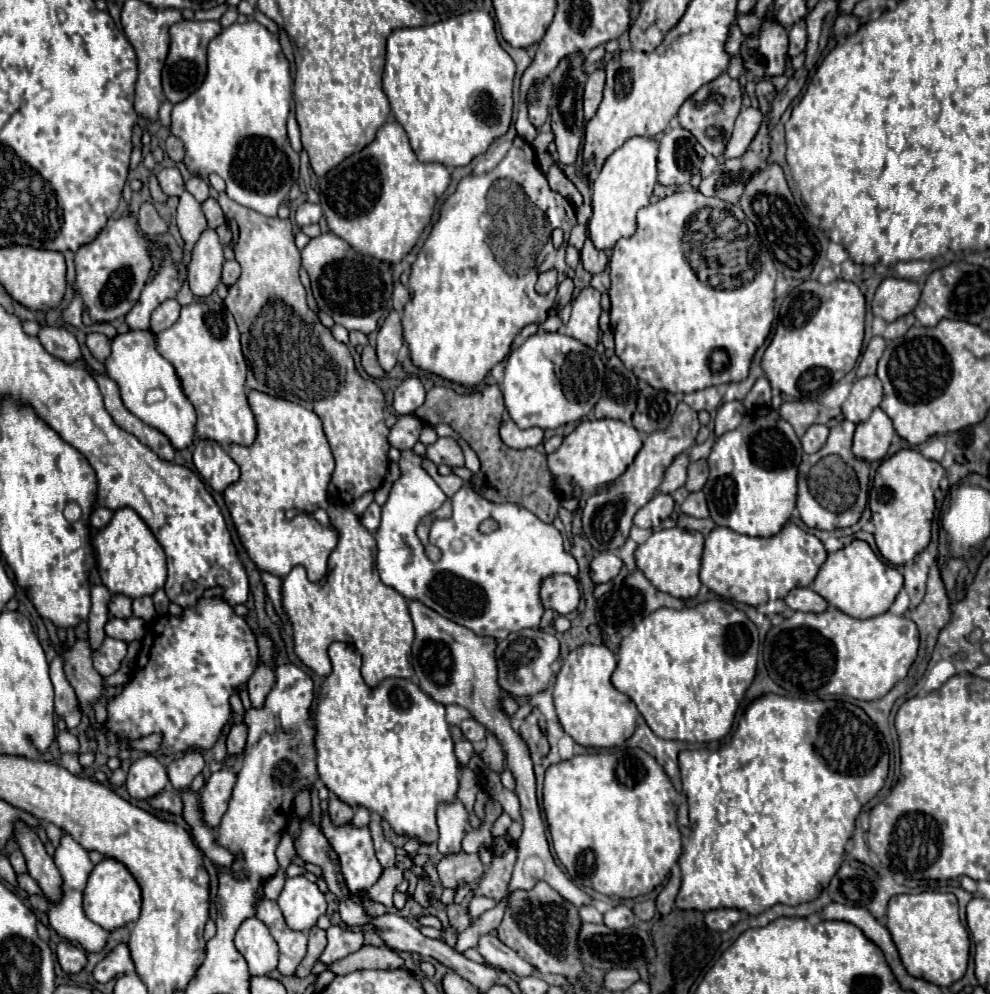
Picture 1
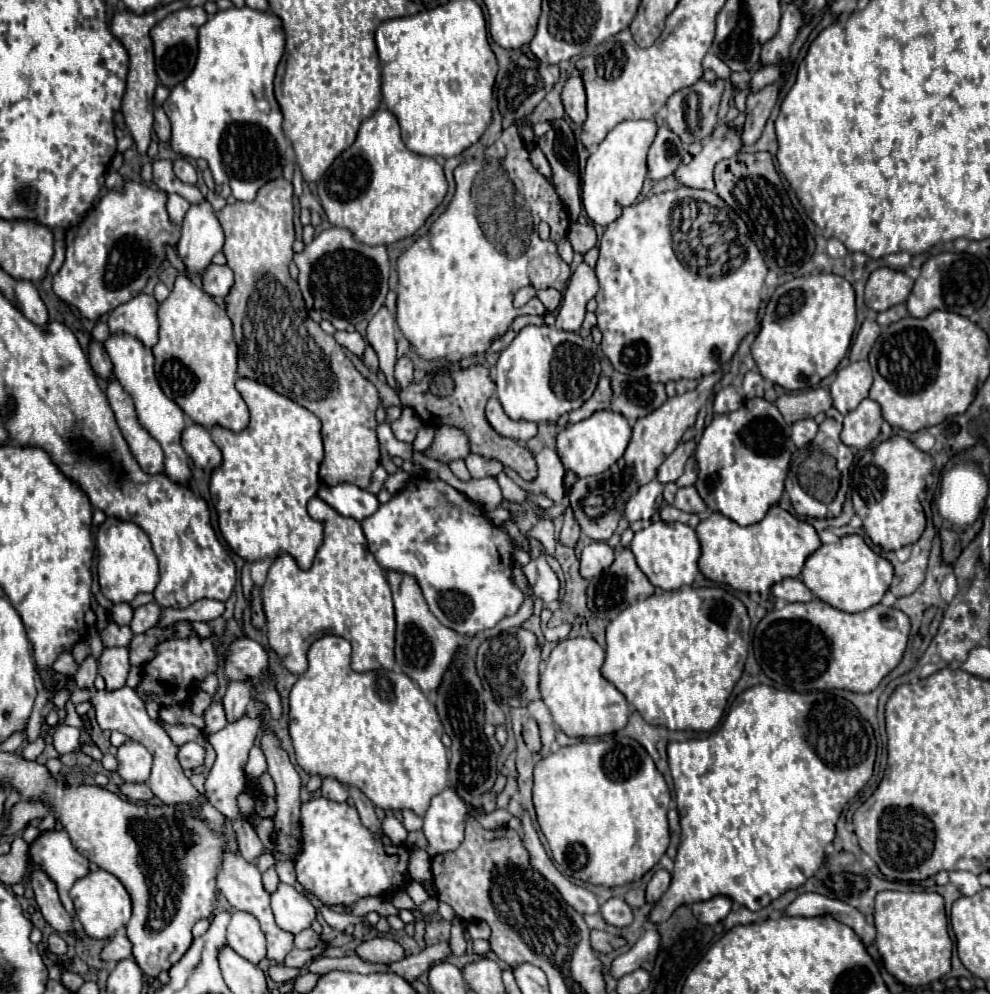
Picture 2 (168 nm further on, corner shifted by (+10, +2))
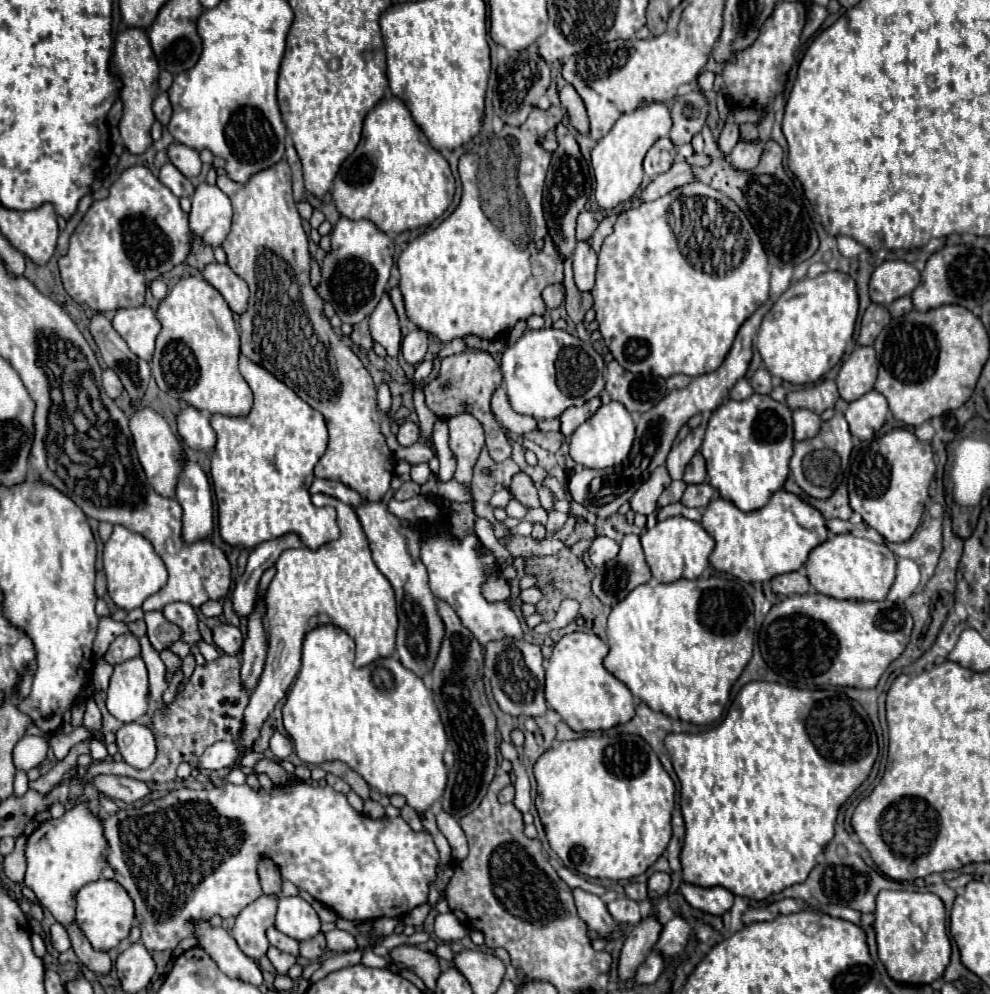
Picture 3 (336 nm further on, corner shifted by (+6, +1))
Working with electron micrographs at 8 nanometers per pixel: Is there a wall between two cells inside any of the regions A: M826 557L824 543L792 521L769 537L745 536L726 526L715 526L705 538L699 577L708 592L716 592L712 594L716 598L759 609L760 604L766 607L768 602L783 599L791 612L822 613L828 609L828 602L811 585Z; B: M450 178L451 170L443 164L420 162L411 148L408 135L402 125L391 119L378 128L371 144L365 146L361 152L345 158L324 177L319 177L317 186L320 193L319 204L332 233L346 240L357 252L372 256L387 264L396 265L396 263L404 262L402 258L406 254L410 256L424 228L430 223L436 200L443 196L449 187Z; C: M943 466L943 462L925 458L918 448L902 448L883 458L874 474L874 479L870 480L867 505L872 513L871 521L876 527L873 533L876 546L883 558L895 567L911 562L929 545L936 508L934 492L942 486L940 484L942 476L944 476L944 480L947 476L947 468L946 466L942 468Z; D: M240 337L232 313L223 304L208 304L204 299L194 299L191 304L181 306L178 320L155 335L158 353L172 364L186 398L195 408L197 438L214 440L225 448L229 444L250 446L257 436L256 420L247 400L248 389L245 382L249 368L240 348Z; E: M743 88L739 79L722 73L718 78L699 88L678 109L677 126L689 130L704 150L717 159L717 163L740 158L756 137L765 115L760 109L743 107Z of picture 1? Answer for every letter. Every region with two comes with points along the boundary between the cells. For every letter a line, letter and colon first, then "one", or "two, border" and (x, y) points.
A: two, border (810, 587), (797, 586), (783, 599)
B: one
C: one
D: one
E: two, border (743, 107), (737, 113), (731, 134), (717, 159)

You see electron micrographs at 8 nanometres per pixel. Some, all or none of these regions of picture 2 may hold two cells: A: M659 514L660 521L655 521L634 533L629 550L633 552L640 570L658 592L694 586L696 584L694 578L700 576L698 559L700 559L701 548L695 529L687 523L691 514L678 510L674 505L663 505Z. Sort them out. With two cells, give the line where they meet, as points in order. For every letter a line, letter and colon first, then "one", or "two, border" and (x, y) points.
A: two, border (661, 520), (674, 521), (687, 523)

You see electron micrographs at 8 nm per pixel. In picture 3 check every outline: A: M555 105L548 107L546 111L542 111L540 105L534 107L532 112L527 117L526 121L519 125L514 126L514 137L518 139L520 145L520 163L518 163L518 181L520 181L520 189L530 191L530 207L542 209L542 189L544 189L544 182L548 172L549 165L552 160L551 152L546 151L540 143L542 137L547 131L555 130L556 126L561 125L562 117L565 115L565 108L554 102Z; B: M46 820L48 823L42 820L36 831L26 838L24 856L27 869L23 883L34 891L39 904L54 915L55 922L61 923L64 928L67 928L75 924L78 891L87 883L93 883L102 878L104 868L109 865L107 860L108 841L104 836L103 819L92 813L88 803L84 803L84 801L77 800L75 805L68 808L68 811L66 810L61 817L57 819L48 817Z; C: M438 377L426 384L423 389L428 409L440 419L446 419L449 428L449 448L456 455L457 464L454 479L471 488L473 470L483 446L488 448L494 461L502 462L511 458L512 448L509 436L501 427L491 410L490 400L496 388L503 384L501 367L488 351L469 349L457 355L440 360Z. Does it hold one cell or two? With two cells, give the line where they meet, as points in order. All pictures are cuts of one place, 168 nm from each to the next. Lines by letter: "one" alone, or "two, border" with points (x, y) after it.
A: one
B: one
C: two, border (446, 419), (458, 412), (469, 412), (481, 425), (485, 445)

